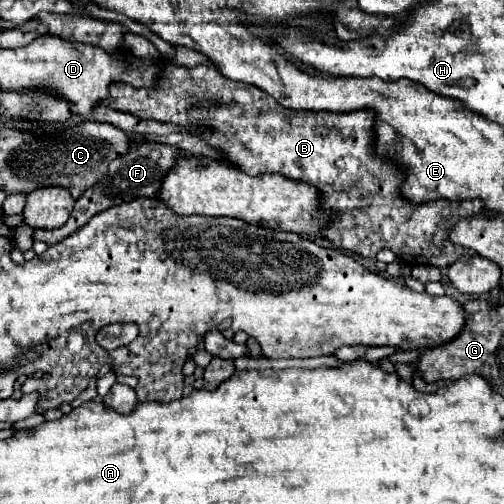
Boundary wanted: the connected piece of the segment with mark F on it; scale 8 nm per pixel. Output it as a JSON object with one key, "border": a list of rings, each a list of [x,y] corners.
{"border":[[[146,141],[144,145],[140,145],[140,149],[134,149],[134,151],[128,151],[126,155],[118,157],[116,161],[112,161],[106,177],[96,183],[92,189],[88,189],[74,205],[74,211],[70,215],[70,219],[66,221],[64,227],[60,229],[40,229],[36,231],[36,241],[44,241],[48,245],[52,243],[60,243],[62,239],[66,239],[70,233],[74,233],[76,229],[80,229],[84,223],[88,223],[96,213],[100,211],[106,211],[114,205],[122,205],[122,203],[128,203],[132,199],[136,199],[138,195],[140,197],[158,197],[160,193],[160,185],[164,181],[164,177],[170,173],[170,169],[176,167],[178,163],[178,157],[180,157],[180,149],[172,149],[172,145],[160,145],[160,143],[150,143]]]}

